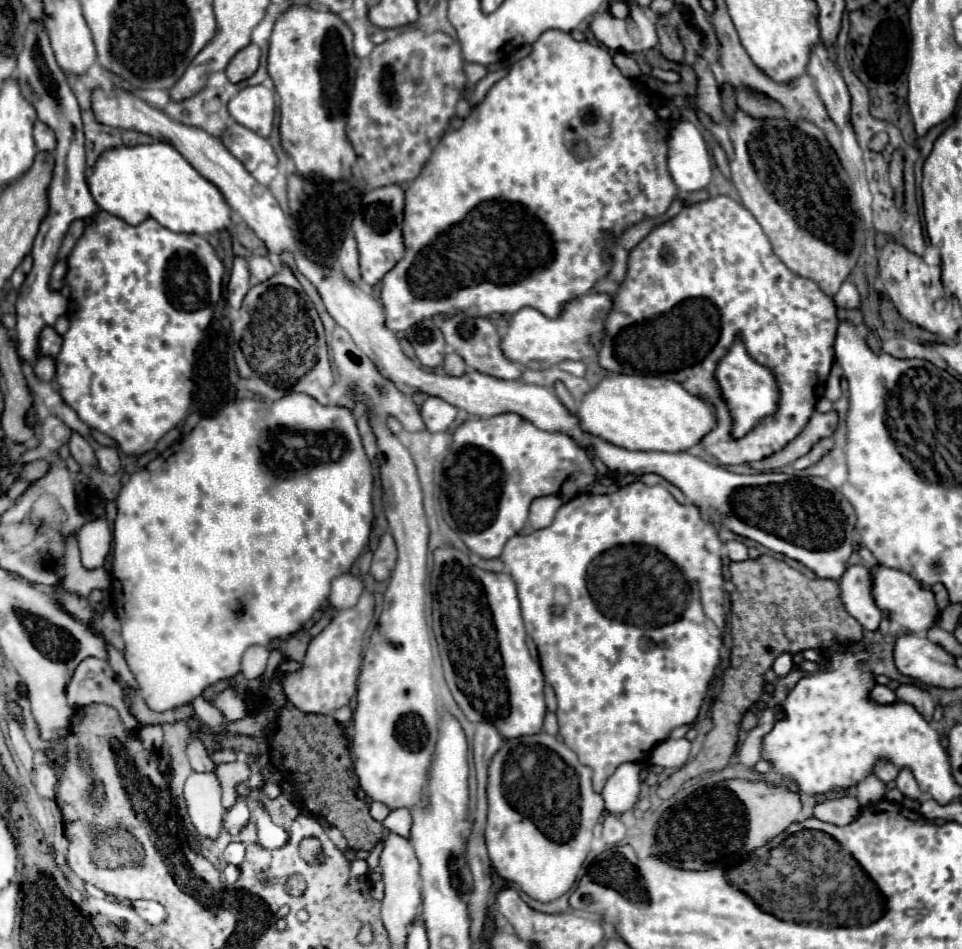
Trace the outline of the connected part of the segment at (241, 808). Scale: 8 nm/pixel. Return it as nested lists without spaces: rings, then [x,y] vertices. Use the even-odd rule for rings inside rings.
[[[238,799],[238,803],[224,813],[224,827],[226,827],[230,833],[238,833],[238,831],[242,831],[242,829],[246,827],[248,817],[250,817],[248,803],[246,803],[244,799]]]

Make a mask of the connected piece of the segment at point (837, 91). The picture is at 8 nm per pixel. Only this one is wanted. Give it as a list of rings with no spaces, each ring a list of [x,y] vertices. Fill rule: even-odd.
[[[822,41],[812,49],[806,73],[816,79],[816,89],[828,109],[828,115],[838,127],[842,127],[850,117],[850,95],[836,63],[830,57],[830,51]]]

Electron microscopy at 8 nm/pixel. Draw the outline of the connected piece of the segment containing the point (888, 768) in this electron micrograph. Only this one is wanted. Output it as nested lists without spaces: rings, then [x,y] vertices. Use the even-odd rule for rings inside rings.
[[[880,763],[874,771],[876,771],[878,779],[882,779],[884,783],[892,783],[898,777],[898,771],[896,771],[896,767],[892,763]]]

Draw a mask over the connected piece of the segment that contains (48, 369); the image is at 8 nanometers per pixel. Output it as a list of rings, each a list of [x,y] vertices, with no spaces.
[[[40,357],[38,363],[34,365],[34,373],[38,379],[42,381],[52,381],[54,379],[54,373],[56,373],[56,367],[54,367],[54,357]]]

